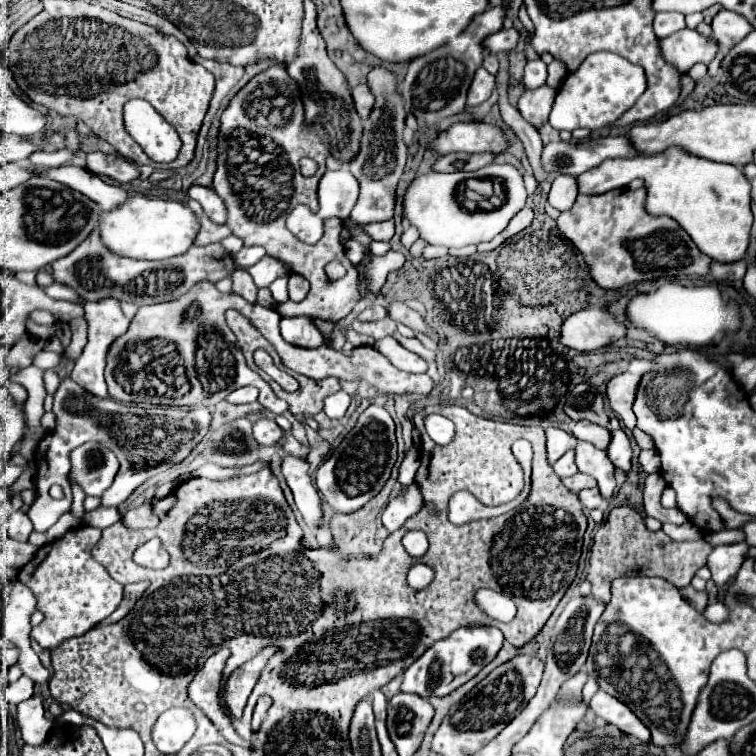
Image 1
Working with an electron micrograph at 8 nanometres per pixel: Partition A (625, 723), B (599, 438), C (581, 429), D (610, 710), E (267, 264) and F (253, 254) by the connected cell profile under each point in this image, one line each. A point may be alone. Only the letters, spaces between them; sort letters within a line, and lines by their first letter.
A D
B C
E
F

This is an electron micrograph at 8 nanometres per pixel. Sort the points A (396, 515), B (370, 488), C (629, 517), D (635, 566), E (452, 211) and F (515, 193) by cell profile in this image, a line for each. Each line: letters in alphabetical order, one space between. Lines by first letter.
A
B
C D
E F

